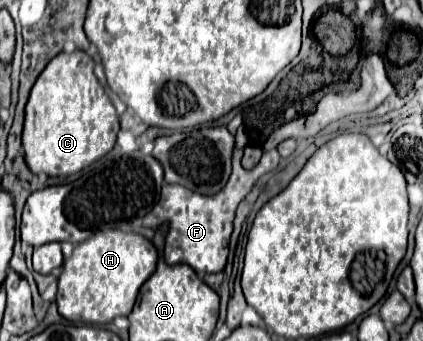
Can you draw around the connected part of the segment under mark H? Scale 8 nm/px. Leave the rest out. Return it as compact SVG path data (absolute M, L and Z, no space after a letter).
M121 225L118 229L102 229L100 235L92 235L92 239L74 247L72 255L64 259L62 273L58 277L58 313L74 323L88 323L88 325L106 325L118 315L128 315L136 301L138 289L142 283L154 273L158 261L158 253L154 245L136 233L122 233Z

